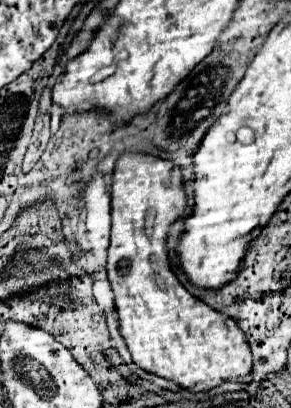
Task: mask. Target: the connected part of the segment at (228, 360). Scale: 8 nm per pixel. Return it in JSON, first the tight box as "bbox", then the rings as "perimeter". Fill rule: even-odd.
{"bbox":[107,152,251,392],"perimeter":[[[125,152],[113,172],[113,190],[111,190],[111,246],[107,260],[109,282],[115,292],[115,304],[119,314],[119,330],[127,342],[133,362],[155,376],[173,380],[177,386],[189,392],[207,392],[217,388],[227,380],[241,384],[251,382],[251,350],[245,340],[245,334],[239,330],[233,318],[213,310],[205,302],[191,296],[175,274],[169,268],[165,236],[171,224],[185,210],[185,190],[181,168],[169,160],[159,160],[147,154],[129,154]]]}

